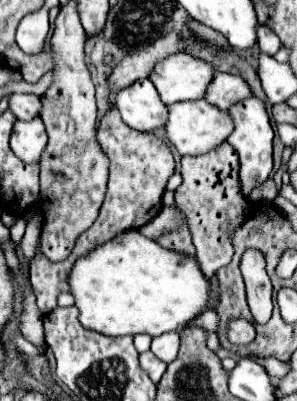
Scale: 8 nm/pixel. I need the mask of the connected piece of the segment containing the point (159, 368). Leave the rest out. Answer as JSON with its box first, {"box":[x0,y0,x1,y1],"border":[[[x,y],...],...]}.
{"box":[140,351,166,383],"border":[[[146,351],[146,353],[140,353],[140,367],[148,373],[148,377],[158,383],[160,377],[164,375],[166,371],[166,363],[160,361],[152,351]]]}

